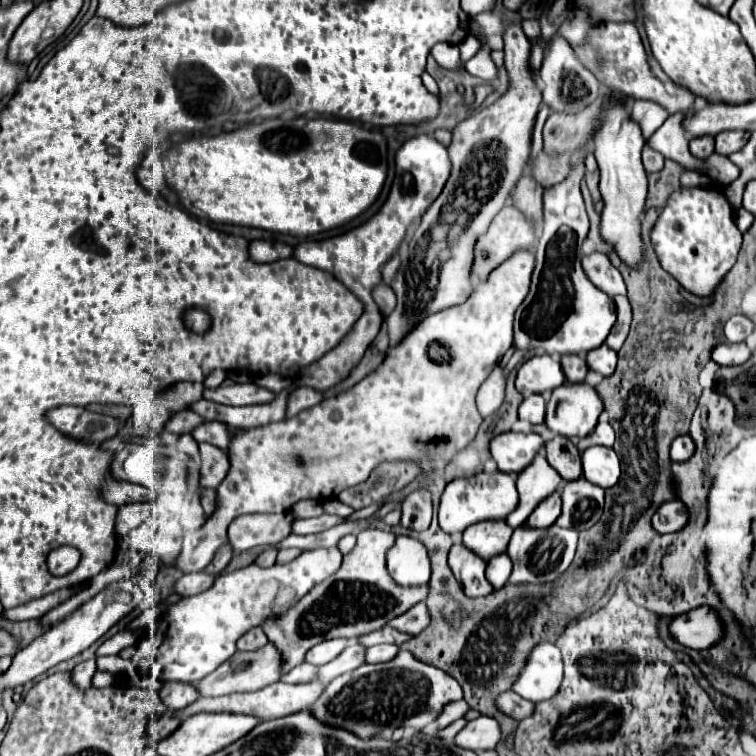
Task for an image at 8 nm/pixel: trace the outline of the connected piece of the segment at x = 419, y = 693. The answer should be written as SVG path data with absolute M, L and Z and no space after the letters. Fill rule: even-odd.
M400 651L388 663L362 665L354 673L334 679L326 693L310 707L310 711L326 725L350 729L362 739L380 735L386 727L414 727L416 731L432 723L446 703L462 699L458 681L434 665L418 661L410 651ZM382 715L382 725L380 725Z

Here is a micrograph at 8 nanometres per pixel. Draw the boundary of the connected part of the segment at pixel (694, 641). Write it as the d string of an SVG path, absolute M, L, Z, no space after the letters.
M706 605L678 615L670 625L670 633L678 643L690 649L710 649L724 639L718 613Z

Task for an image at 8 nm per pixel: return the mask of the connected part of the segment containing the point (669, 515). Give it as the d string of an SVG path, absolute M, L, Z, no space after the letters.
M680 499L666 501L654 513L652 523L658 533L676 533L688 523L688 507Z

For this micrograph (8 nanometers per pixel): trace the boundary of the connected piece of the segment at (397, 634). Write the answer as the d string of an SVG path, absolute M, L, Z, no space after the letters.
M384 625L382 629L378 629L378 631L370 633L370 635L360 637L358 643L366 645L366 647L376 645L376 643L396 643L396 645L402 645L402 643L406 643L408 639L412 639L412 635L406 635L406 633L402 633L402 631L394 631L392 627Z

